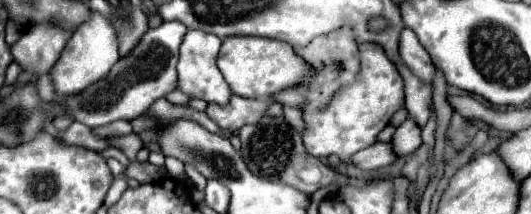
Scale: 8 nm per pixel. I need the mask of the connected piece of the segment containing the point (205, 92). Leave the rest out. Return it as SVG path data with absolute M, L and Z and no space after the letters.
M188 30L180 46L178 60L178 90L188 94L190 98L202 98L206 104L228 104L232 92L224 76L216 66L216 56L220 48L220 38L214 34L206 34L200 30Z

